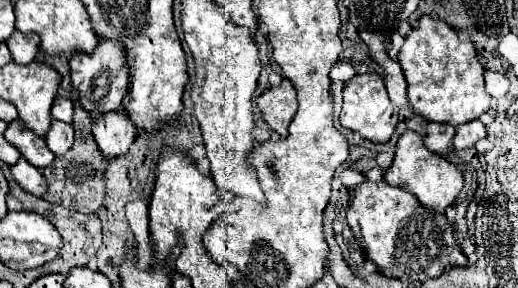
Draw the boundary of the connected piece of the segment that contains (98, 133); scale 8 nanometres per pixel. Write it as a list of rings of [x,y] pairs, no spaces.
[[[122,110],[110,112],[108,116],[96,116],[92,126],[92,136],[106,158],[116,158],[124,154],[136,138],[136,124],[124,116]]]

